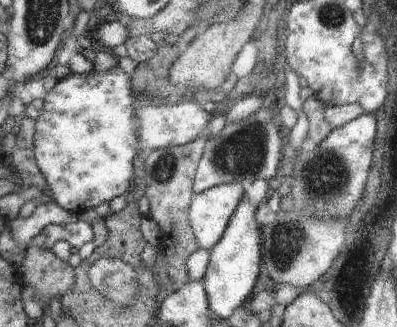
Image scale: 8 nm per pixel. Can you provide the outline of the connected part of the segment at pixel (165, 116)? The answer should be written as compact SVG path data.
M112 67L104 73L98 73L95 70L90 73L80 75L67 75L64 79L57 81L55 86L47 93L44 101L43 112L36 120L36 131L34 134L34 150L35 160L43 178L48 184L48 188L53 193L53 200L59 203L64 209L75 211L86 211L89 208L95 208L103 202L110 202L115 196L127 194L131 188L130 178L133 175L134 157L135 154L143 152L148 153L150 150L160 149L170 146L183 146L195 140L198 137L200 130L207 126L213 115L205 111L202 105L195 101L181 101L174 105L169 105L159 98L149 98L144 95L138 95L137 98L132 94L130 75L126 74L122 69Z

